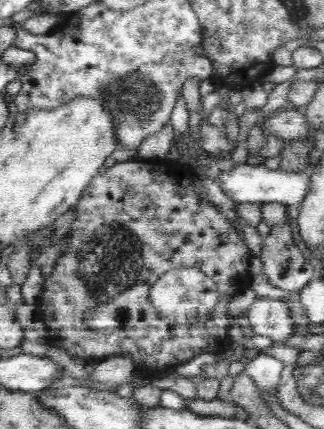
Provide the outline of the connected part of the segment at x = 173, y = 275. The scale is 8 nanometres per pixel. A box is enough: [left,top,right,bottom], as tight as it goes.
[149,267,218,318]

